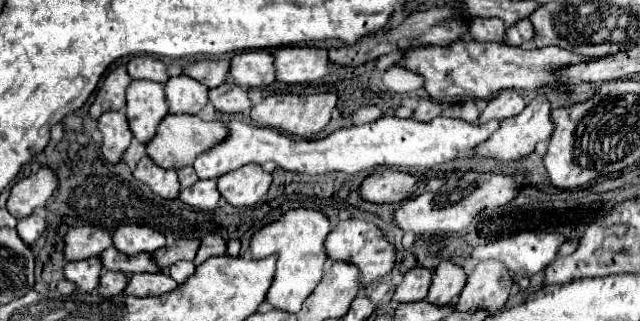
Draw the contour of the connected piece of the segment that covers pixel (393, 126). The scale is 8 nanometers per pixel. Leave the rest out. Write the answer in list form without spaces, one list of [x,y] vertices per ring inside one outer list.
[[[385,115],[371,123],[339,129],[323,139],[299,139],[293,135],[279,133],[275,129],[229,121],[229,137],[221,145],[215,145],[213,149],[201,153],[193,167],[199,179],[219,179],[221,175],[235,171],[247,163],[263,165],[267,161],[275,161],[281,169],[301,175],[323,175],[331,171],[357,175],[367,173],[379,165],[403,169],[429,169],[465,155],[475,145],[489,139],[497,125],[499,121],[489,121],[487,125],[469,125],[451,117],[435,117],[433,121],[421,123],[415,119],[399,119],[395,115]]]

